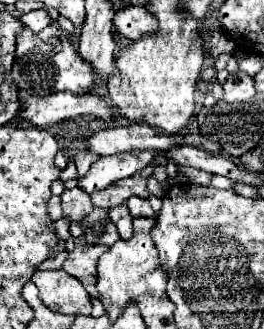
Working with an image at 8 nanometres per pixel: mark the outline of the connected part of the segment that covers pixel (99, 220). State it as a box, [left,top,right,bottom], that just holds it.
[80,208,118,246]

